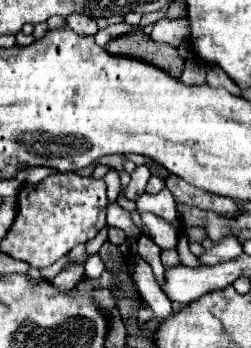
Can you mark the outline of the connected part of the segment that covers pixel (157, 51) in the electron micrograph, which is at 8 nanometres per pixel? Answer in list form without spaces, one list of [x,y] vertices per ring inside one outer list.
[[[138,27],[126,35],[110,39],[106,51],[112,55],[128,55],[152,63],[172,77],[180,77],[184,69],[184,59],[178,55],[176,47],[166,43],[156,43],[150,35],[144,33],[144,27]]]

